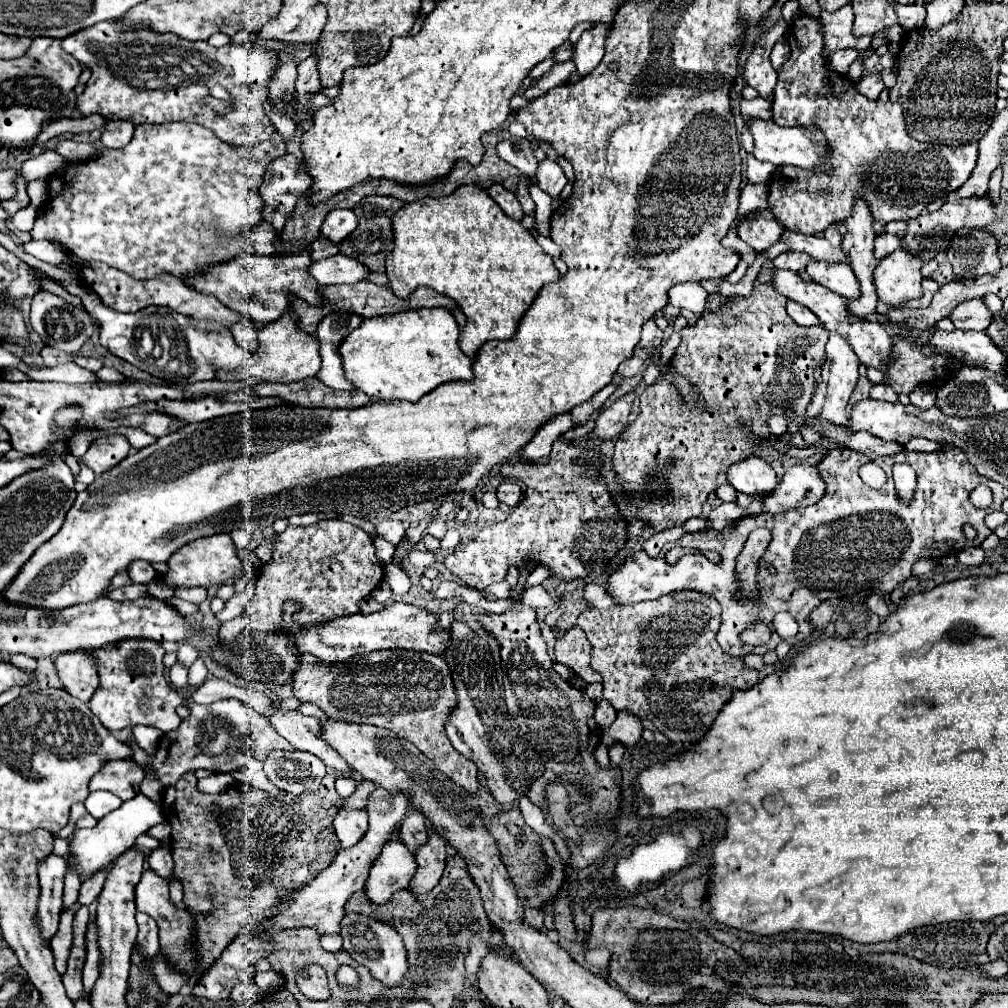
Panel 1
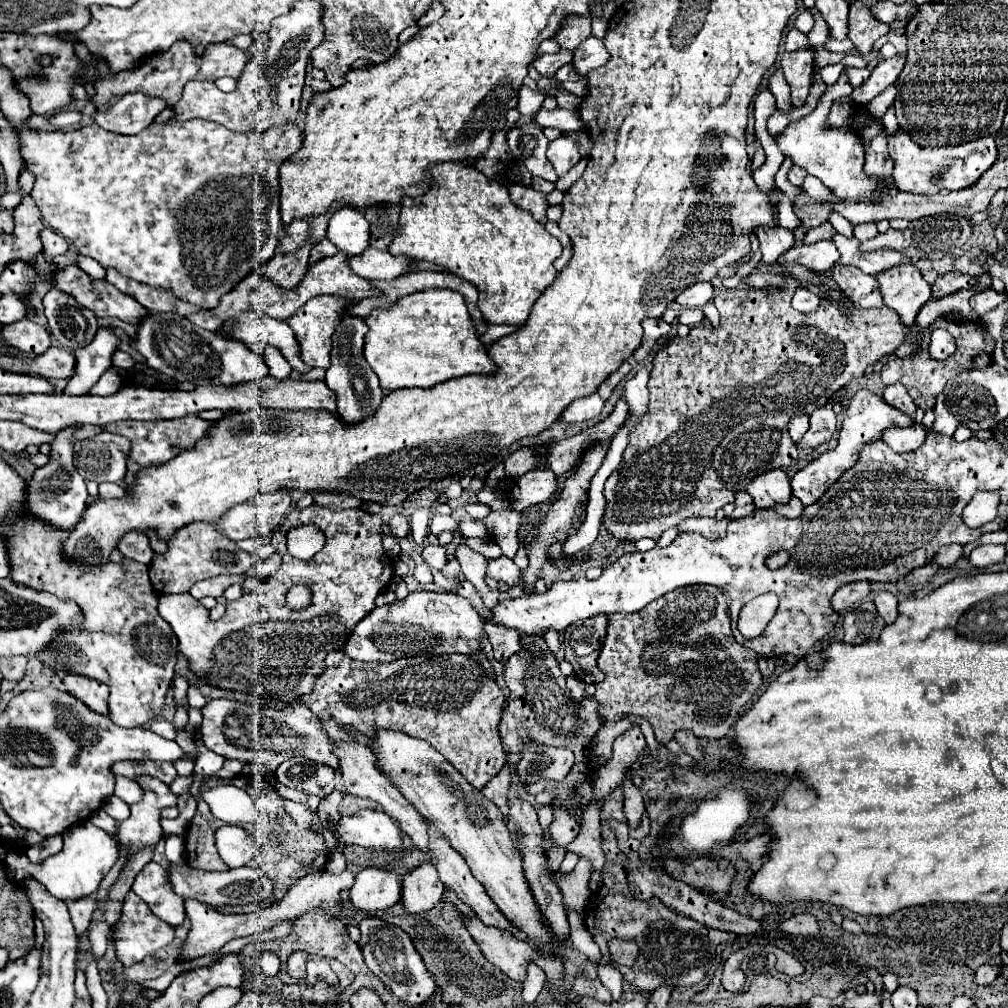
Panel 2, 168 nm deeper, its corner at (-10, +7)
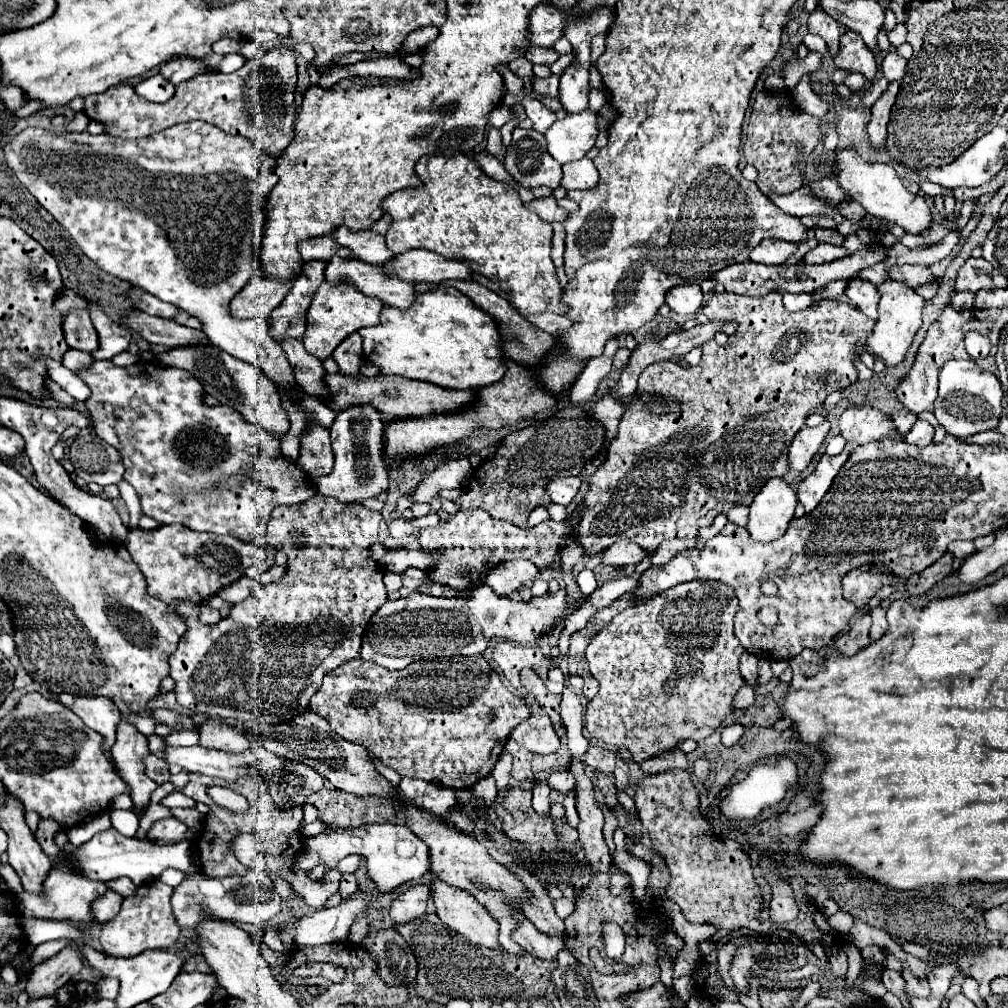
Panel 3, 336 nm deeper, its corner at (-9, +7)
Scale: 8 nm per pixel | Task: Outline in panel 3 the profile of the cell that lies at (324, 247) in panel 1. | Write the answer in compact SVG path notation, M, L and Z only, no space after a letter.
M310 261L304 265L304 273L294 281L294 287L286 295L286 299L276 307L268 317L270 335L278 341L286 337L302 339L306 331L306 311L310 307L312 295L324 281L324 267L322 261Z

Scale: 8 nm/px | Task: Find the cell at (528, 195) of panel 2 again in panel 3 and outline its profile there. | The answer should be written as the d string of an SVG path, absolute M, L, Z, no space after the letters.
M552 195L546 197L546 199L534 199L534 201L528 203L526 207L528 207L532 213L536 213L540 219L548 221L548 223L554 223L554 221L566 221L568 215L570 215L566 209L558 207L558 203L556 203L556 199L554 199Z

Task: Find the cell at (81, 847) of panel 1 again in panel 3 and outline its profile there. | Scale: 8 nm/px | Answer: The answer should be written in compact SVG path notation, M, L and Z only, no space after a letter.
M58 857L58 863L52 867L52 871L44 879L44 889L40 895L26 893L26 891L18 895L18 913L22 917L20 923L24 923L26 919L54 919L54 921L74 921L74 923L94 921L92 903L98 897L102 897L104 891L106 891L104 883L78 877L78 873L74 873L74 869L70 869L70 865L66 865L66 861L60 861Z

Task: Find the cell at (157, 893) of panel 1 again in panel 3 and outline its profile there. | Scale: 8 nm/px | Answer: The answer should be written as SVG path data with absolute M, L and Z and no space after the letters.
M114 879L114 881L108 881L106 887L112 889L112 891L116 891L122 897L130 897L130 893L134 893L134 889L136 889L130 879Z

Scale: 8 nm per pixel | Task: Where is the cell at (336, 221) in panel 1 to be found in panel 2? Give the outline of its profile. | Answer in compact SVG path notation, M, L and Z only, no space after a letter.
M341 207L333 213L327 229L327 239L347 255L359 255L369 245L367 219L355 207Z

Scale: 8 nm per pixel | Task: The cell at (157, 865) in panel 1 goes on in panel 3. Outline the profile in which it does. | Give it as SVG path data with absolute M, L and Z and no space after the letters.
M248 871L244 877L222 877L222 879L212 879L208 875L202 875L202 877L186 877L186 881L182 881L174 889L172 911L180 927L196 927L198 921L206 915L224 921L262 925L282 911L282 901L274 889L272 879L260 871Z

